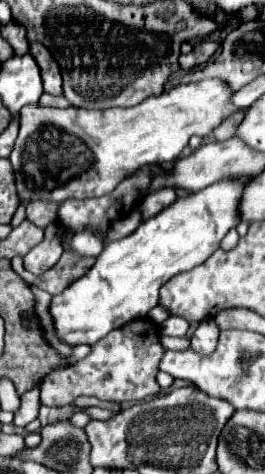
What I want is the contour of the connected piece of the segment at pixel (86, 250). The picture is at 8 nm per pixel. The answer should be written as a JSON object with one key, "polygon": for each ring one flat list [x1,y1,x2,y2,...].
{"polygon":[[79,231,79,235,75,235,71,241,71,249,77,251,79,255,97,257,103,251,103,243,99,243,99,239,95,239,95,235,91,235,91,231]]}

